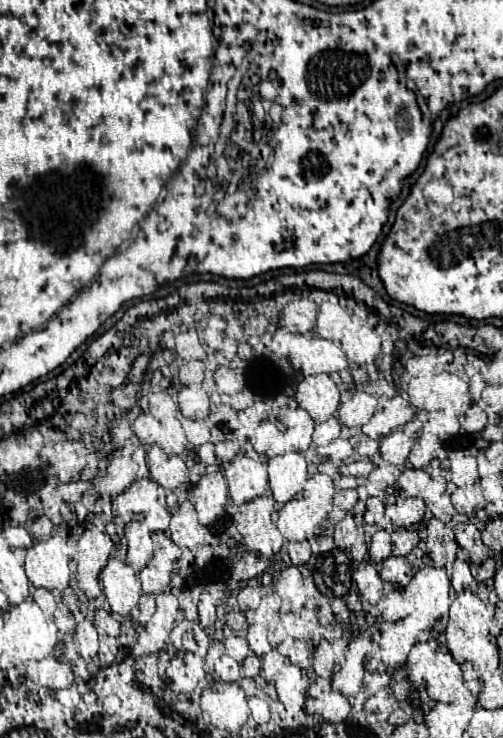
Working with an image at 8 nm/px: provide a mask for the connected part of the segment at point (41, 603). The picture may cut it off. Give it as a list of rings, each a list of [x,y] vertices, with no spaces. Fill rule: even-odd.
[[[43,587],[38,588],[33,594],[33,600],[41,608],[50,610],[50,613],[54,612],[55,599],[51,595],[52,592],[44,589]]]

